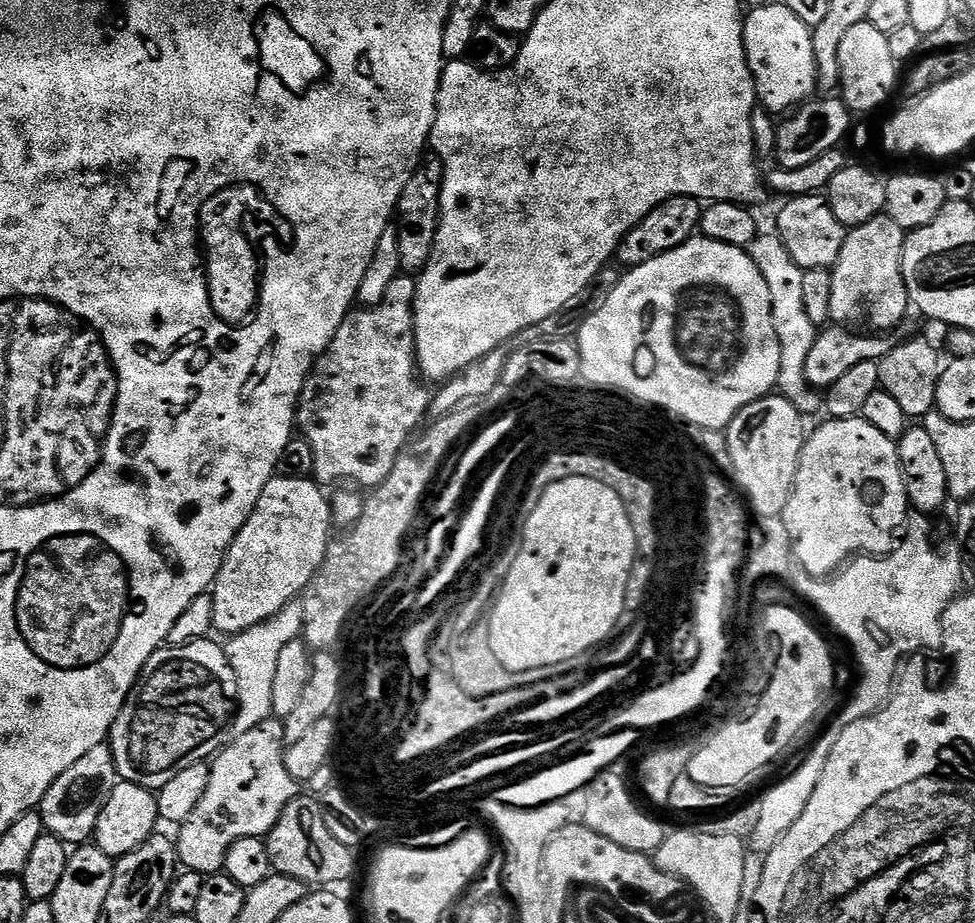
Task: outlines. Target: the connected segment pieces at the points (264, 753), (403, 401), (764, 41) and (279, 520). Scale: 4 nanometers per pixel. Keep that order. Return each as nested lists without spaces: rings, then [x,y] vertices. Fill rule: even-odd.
[[[273,718],[266,722],[258,722],[254,730],[246,730],[246,734],[225,743],[216,753],[210,764],[210,782],[206,786],[206,794],[202,794],[198,806],[194,806],[190,818],[186,818],[183,824],[179,825],[177,832],[180,833],[175,833],[174,836],[179,863],[187,871],[219,873],[234,842],[255,836],[267,837],[269,830],[278,822],[278,818],[282,818],[282,810],[286,810],[288,803],[298,795],[298,782],[292,777],[290,770],[286,770],[284,732],[286,733],[286,724],[283,719]]]
[[[401,274],[390,286],[390,290],[386,290],[386,298],[378,306],[373,308],[360,306],[349,312],[342,322],[342,326],[338,326],[338,334],[334,334],[328,349],[317,358],[316,365],[312,368],[311,374],[308,375],[308,381],[304,383],[304,388],[300,392],[300,402],[296,405],[296,422],[299,435],[314,452],[314,476],[321,485],[329,486],[328,484],[334,483],[335,480],[344,480],[340,482],[347,482],[349,485],[359,486],[361,489],[366,488],[366,490],[376,489],[394,470],[396,460],[405,451],[404,443],[408,439],[410,439],[409,441],[413,439],[412,431],[420,423],[425,423],[430,391],[428,392],[429,385],[422,379],[416,362],[416,327],[412,324],[412,309],[416,302],[416,285],[417,281],[411,275]]]
[[[769,2],[744,16],[744,49],[761,109],[788,114],[817,91],[812,29],[784,3]]]
[[[277,474],[270,482],[266,482],[250,518],[246,518],[242,530],[228,548],[216,575],[216,583],[210,589],[214,602],[212,627],[217,633],[225,632],[225,637],[231,638],[250,630],[250,626],[258,626],[272,616],[277,616],[286,605],[293,603],[303,593],[316,576],[316,571],[328,553],[334,529],[332,505],[323,491],[325,489],[312,478],[303,480]]]

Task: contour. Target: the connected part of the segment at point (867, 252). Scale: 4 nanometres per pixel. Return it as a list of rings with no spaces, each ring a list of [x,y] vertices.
[[[881,214],[870,218],[865,224],[859,224],[856,228],[851,229],[844,237],[844,245],[842,246],[842,254],[838,254],[836,263],[832,265],[830,271],[832,273],[832,289],[830,290],[830,314],[832,315],[831,323],[841,328],[849,330],[863,330],[868,334],[888,334],[891,328],[896,328],[904,320],[904,315],[910,312],[910,301],[908,291],[906,290],[906,282],[902,274],[902,250],[904,249],[904,237],[906,229],[898,226],[898,222],[894,222],[894,218],[890,218],[886,214]]]

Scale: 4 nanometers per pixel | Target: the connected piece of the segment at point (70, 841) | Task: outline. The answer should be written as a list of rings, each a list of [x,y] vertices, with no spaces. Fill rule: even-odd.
[[[107,743],[94,746],[90,754],[78,758],[78,762],[74,762],[66,774],[59,776],[54,786],[50,786],[50,790],[46,790],[40,799],[38,811],[44,820],[47,835],[57,836],[68,846],[87,845],[96,835],[98,814],[102,814],[102,806],[106,806],[117,782],[116,763],[111,747]]]

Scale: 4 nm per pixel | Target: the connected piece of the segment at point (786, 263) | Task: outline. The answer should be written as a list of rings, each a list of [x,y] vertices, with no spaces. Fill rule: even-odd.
[[[757,234],[754,242],[748,245],[746,251],[754,262],[754,266],[762,270],[762,278],[766,278],[766,286],[770,290],[770,306],[774,314],[774,330],[778,334],[778,346],[781,353],[803,354],[808,352],[814,347],[818,329],[814,326],[814,322],[810,322],[806,314],[806,305],[804,305],[802,278],[805,269],[800,268],[798,262],[794,262],[794,258],[790,258],[790,250],[786,250],[786,246],[776,234],[772,236]]]

